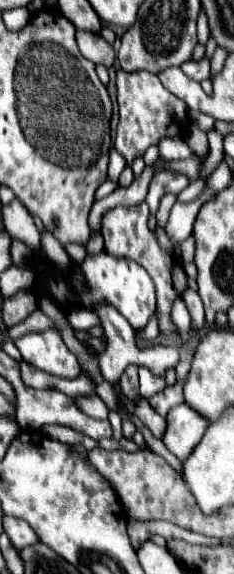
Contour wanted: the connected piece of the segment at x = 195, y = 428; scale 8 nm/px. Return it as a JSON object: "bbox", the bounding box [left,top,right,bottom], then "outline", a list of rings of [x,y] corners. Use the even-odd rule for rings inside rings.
{"bbox":[162,403,208,461],"outline":[[[182,403],[166,415],[166,431],[162,435],[162,441],[168,451],[172,451],[182,461],[182,457],[186,457],[186,453],[190,453],[194,445],[198,445],[206,427],[208,423],[204,421],[204,417],[192,413],[192,409]]]}

